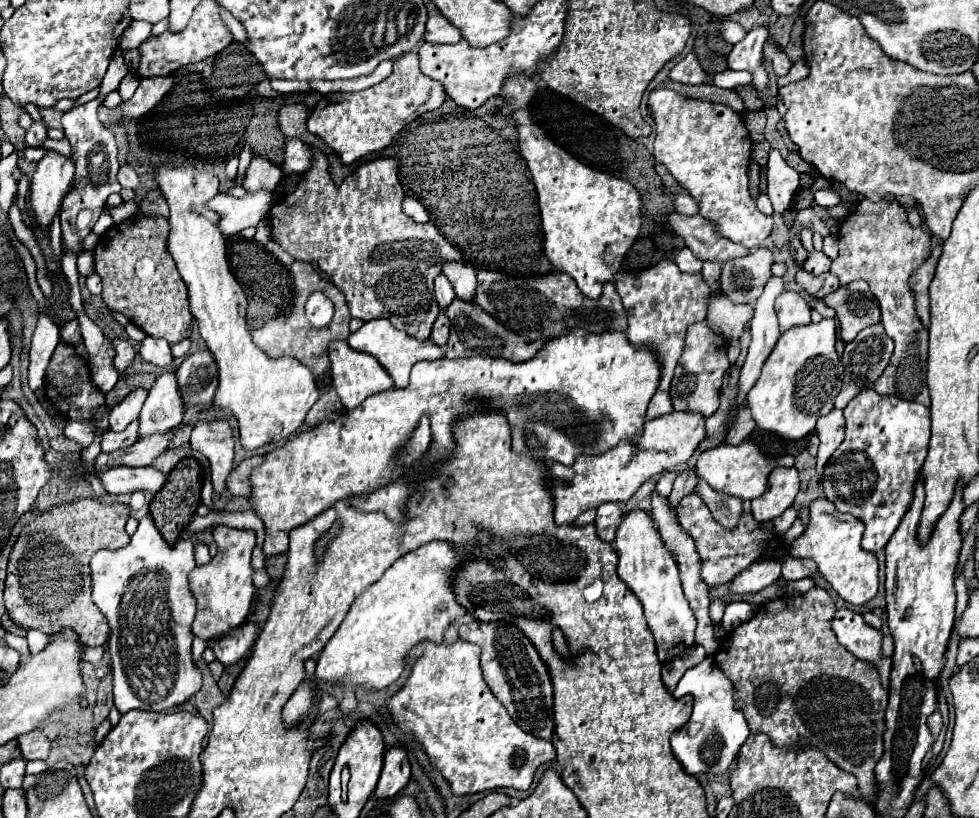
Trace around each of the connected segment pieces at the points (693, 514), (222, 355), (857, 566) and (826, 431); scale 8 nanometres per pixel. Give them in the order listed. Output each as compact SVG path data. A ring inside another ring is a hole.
M696 493L688 495L680 503L678 523L694 539L696 551L698 551L700 563L702 563L700 577L710 587L732 581L732 577L740 575L746 567L750 567L754 561L762 559L766 553L772 553L772 557L778 559L786 551L786 547L778 541L778 533L764 531L762 523L758 523L750 513L742 513L742 517L740 517L740 521L738 521L736 527L732 527L732 529L722 527L720 523L714 521L712 513L708 513L708 507L704 505L704 501L700 497L696 497Z
M166 163L152 171L170 207L168 251L188 287L190 313L198 321L202 339L218 363L220 385L214 397L214 409L226 409L236 415L244 449L258 449L266 443L276 443L280 437L290 437L318 401L318 383L312 371L300 365L300 361L292 361L292 357L272 359L250 339L246 321L248 299L230 273L226 235L218 229L220 215L208 209L208 201L218 195L218 177L194 165L174 167Z
M820 497L810 503L810 523L796 545L792 545L792 555L814 559L818 563L820 575L844 601L852 605L866 605L878 593L878 559L874 553L860 547L862 533L864 523L860 519L842 515L836 511L832 501Z
M832 409L828 415L818 419L816 433L820 437L820 447L818 447L818 457L816 457L816 471L818 479L822 479L824 465L832 457L832 453L840 447L844 441L844 415L840 409Z

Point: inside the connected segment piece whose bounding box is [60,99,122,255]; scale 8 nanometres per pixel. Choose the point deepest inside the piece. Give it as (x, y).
(94, 151)

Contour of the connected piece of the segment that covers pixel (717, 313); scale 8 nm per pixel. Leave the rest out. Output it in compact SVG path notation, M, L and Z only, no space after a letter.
M708 297L706 323L716 333L736 341L752 317L750 305L736 305L726 297Z

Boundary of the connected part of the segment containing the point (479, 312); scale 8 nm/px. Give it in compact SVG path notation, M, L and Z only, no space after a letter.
M454 299L446 309L444 315L450 319L450 339L446 343L446 357L448 359L460 359L460 357L502 357L514 363L524 363L536 357L536 353L546 345L548 339L542 335L536 341L528 341L522 335L516 335L514 331L506 329L502 323L498 323L494 317L490 317L484 309L480 309L474 301L462 301Z

